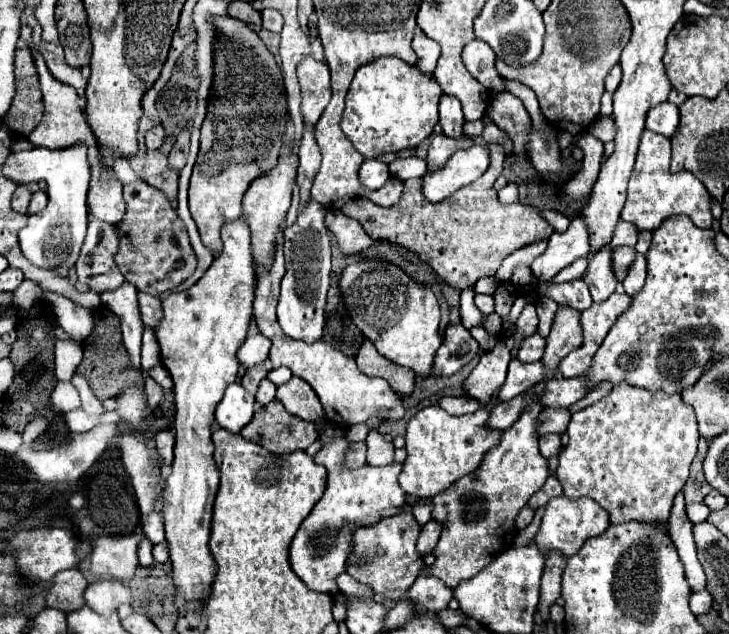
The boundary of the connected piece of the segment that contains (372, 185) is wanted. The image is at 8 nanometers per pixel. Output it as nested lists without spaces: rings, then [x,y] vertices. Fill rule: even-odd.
[[[365,160],[359,170],[359,182],[367,190],[379,190],[381,186],[385,186],[389,182],[389,178],[391,176],[389,176],[387,164],[383,164],[379,160]]]

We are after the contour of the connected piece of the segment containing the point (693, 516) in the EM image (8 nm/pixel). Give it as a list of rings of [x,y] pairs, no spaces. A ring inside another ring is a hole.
[[[695,502],[695,504],[687,504],[687,516],[693,524],[699,524],[699,522],[705,522],[707,516],[711,514],[711,510],[703,504],[703,502]]]

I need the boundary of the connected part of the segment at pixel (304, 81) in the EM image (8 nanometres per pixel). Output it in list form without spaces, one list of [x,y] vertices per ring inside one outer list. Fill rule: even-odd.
[[[313,56],[303,58],[297,66],[297,78],[301,84],[301,98],[303,98],[301,112],[303,112],[305,124],[315,126],[325,106],[331,100],[327,62],[315,60]]]

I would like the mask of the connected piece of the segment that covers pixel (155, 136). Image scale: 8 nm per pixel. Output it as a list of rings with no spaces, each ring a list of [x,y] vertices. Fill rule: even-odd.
[[[153,126],[151,130],[145,132],[145,144],[149,150],[157,150],[163,142],[163,128],[161,126]]]

